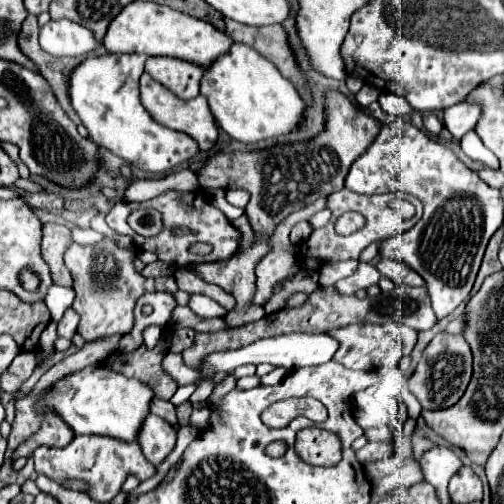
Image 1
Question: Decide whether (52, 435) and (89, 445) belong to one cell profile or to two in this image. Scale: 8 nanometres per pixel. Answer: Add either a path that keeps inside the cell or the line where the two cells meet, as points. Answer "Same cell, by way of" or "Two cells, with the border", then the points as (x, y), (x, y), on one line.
Two cells, with the border (32, 455), (34, 450), (40, 446), (66, 447), (77, 435)

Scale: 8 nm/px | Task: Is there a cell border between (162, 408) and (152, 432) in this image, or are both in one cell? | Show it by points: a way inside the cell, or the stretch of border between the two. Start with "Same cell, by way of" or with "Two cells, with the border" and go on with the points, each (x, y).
Two cells, with the border (151, 413), (154, 413), (156, 414), (156, 416), (160, 416), (160, 418), (163, 418), (164, 420), (170, 422), (170, 424), (177, 426)

